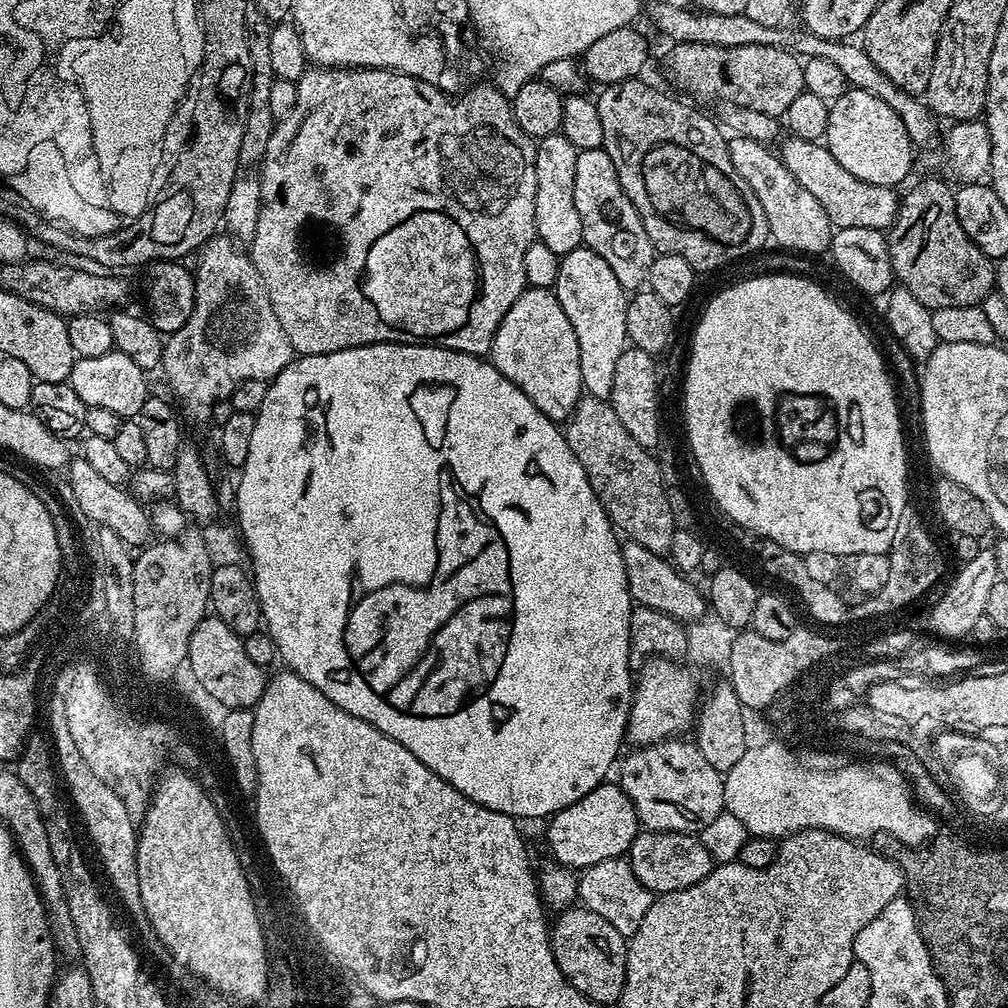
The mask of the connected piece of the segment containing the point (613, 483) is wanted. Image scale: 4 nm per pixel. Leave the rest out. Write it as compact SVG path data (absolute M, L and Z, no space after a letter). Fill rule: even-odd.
M581 395L566 421L566 435L570 450L582 462L582 470L586 470L586 478L602 502L612 527L623 535L625 532L629 541L640 543L649 551L667 554L677 525L665 489L653 490L652 484L664 475L664 470L651 451L630 438L630 430L622 426L622 418L618 418L611 403Z

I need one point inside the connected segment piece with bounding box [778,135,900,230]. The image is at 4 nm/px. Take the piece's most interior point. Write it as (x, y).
(849, 202)

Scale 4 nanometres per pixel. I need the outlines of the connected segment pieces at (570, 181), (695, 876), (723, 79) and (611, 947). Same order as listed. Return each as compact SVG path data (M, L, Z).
M559 134L539 137L536 146L536 197L534 198L534 218L536 238L541 240L556 256L562 257L570 250L581 247L582 222L574 207L574 162L578 149L570 146L566 138Z
M641 831L628 848L626 859L638 882L642 882L642 886L653 894L686 890L694 886L694 882L702 882L702 878L706 878L706 874L710 874L714 867L714 859L699 835L691 832Z
M673 43L670 48L672 49L664 60L664 72L668 75L669 82L677 88L677 93L685 92L680 94L685 97L693 96L688 97L693 101L701 100L696 101L701 105L725 100L725 105L733 108L749 108L780 118L790 106L790 102L794 102L794 98L798 98L798 94L804 91L804 65L801 57L787 48L776 48L774 45L720 46L679 43Z
M569 906L559 913L560 916L550 924L550 939L552 941L552 953L554 962L558 962L558 970L586 998L598 1002L602 1006L615 1005L622 994L622 986L626 982L626 958L628 957L628 941L606 918L594 914L583 906Z

